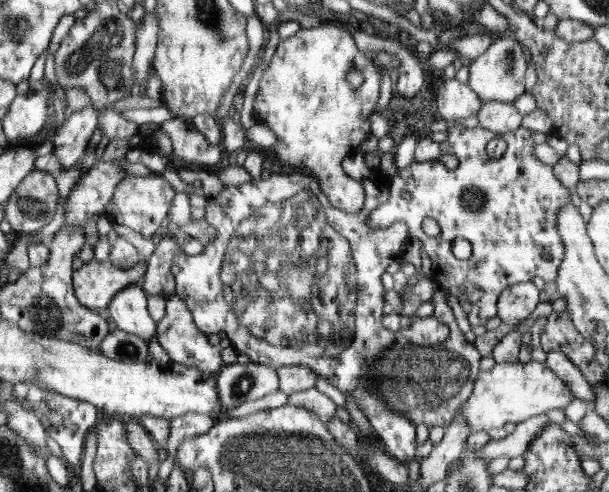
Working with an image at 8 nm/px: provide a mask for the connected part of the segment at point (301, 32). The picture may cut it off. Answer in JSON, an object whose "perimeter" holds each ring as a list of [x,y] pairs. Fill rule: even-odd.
{"perimeter":[[[336,21],[324,22],[309,29],[300,28],[296,34],[278,44],[270,65],[262,76],[254,102],[255,119],[262,120],[263,125],[278,135],[278,143],[271,147],[277,157],[294,169],[306,167],[317,177],[322,194],[327,196],[330,204],[348,213],[356,213],[362,209],[365,204],[364,189],[355,178],[338,177],[338,167],[344,157],[354,157],[352,147],[358,147],[362,143],[362,133],[370,129],[366,115],[374,113],[374,107],[378,103],[378,87],[382,83],[378,68],[372,65],[372,61],[364,53],[356,49],[352,34],[350,29],[346,31],[346,27],[336,27]],[[350,69],[358,69],[364,77],[364,83],[358,89],[352,89],[348,85],[346,77]]]}

